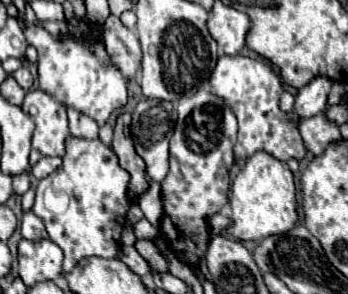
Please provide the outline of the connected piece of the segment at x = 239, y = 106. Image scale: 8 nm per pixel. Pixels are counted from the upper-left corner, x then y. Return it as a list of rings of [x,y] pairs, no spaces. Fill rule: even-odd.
[[[237,55],[237,57],[221,57],[209,79],[211,91],[217,93],[221,99],[229,101],[229,107],[237,115],[239,121],[239,139],[235,145],[235,159],[245,159],[255,151],[267,151],[279,161],[289,161],[291,157],[303,159],[305,145],[299,135],[297,123],[299,117],[291,115],[291,119],[279,109],[279,95],[283,93],[281,79],[269,69],[267,63]]]

